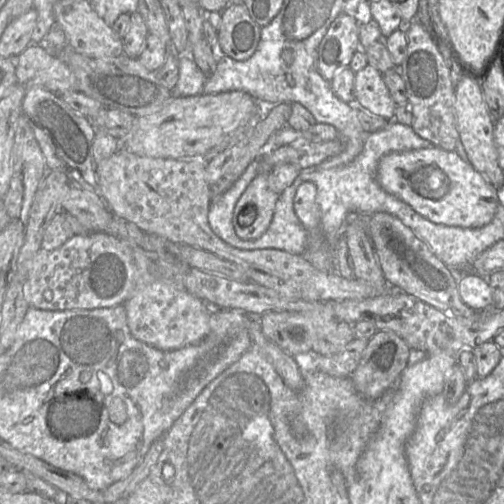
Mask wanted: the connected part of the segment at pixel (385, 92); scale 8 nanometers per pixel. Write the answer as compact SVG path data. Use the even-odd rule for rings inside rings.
M371 65L355 73L354 104L370 114L394 121L396 104L384 82L383 74Z

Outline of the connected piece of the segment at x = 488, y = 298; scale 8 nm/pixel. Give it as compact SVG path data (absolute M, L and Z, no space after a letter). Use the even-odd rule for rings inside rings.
M466 273L458 283L463 302L474 310L484 310L493 304L493 291L487 280L476 273Z

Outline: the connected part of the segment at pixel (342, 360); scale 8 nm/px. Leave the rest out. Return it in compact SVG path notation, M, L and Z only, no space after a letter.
M355 337L345 348L333 355L309 354L293 356L302 371L321 371L335 377L350 377L358 366L368 341Z

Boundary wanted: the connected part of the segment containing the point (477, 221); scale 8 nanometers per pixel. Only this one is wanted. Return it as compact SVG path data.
M440 147L390 152L378 164L377 180L390 194L431 222L462 228L490 223L498 208L497 190L472 164Z

